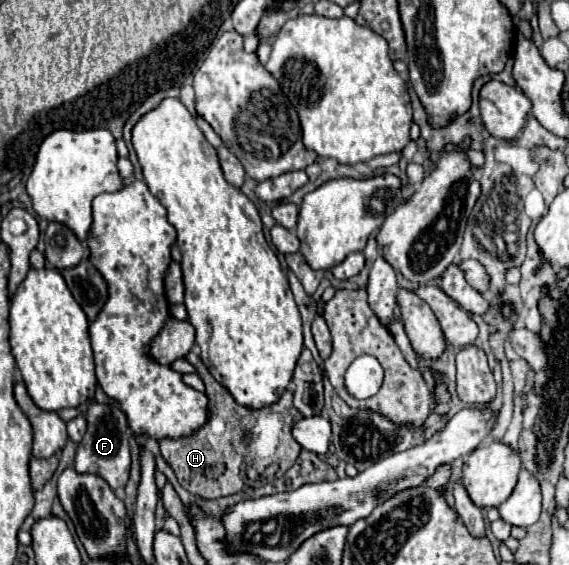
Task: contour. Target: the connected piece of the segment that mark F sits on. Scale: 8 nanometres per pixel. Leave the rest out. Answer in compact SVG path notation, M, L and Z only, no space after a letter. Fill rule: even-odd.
M92 400L86 410L86 422L88 422L88 430L86 430L82 442L78 444L74 468L78 472L92 472L92 474L102 476L110 484L112 490L116 490L118 486L126 486L128 472L130 472L128 440L130 440L132 432L130 432L124 412L120 410L120 406L114 400L108 400L106 404Z

